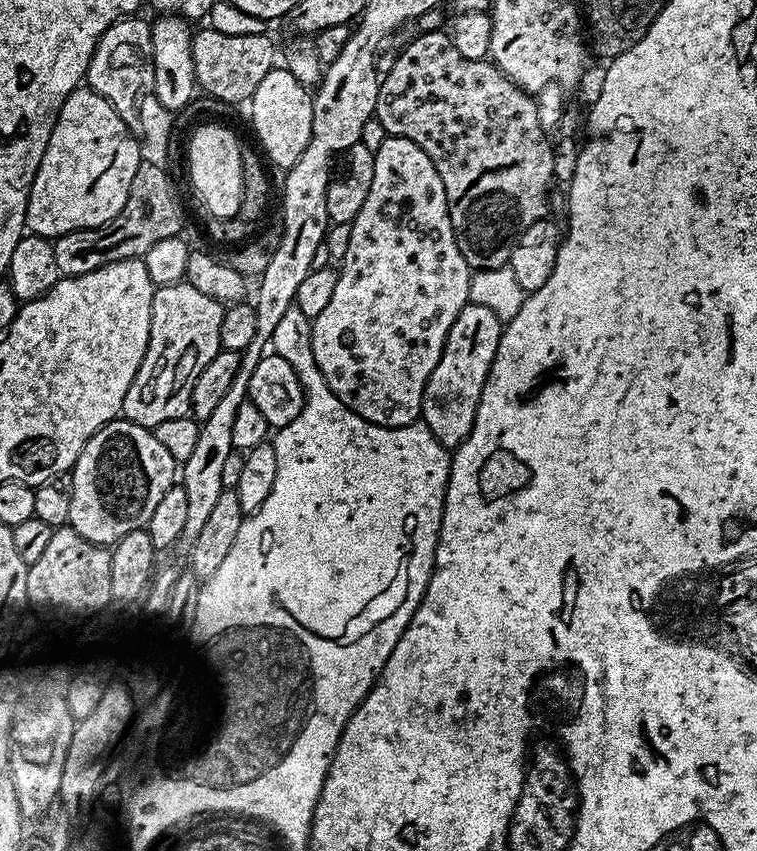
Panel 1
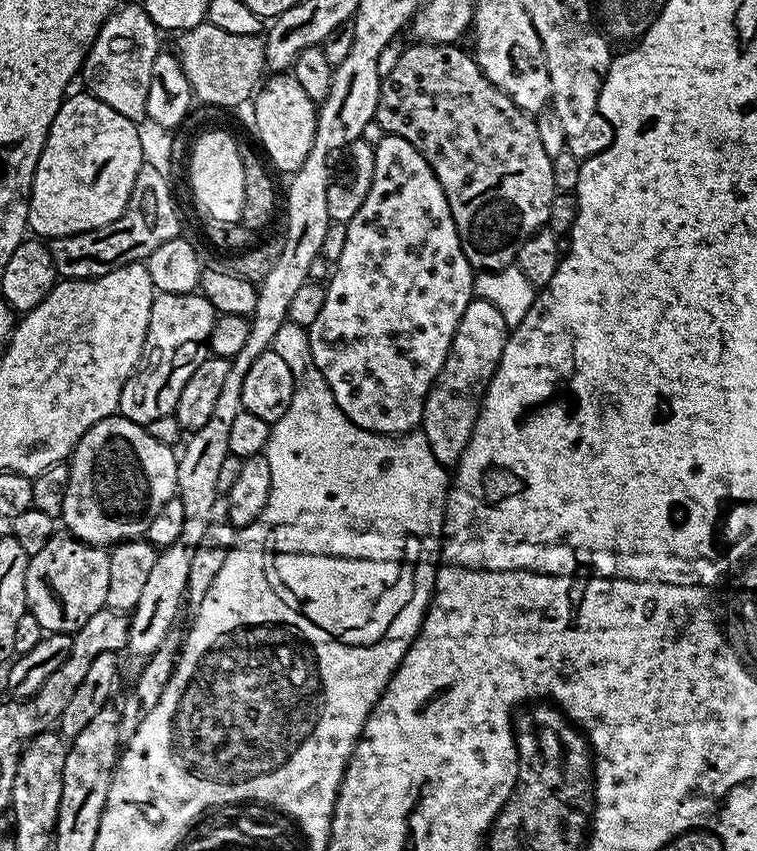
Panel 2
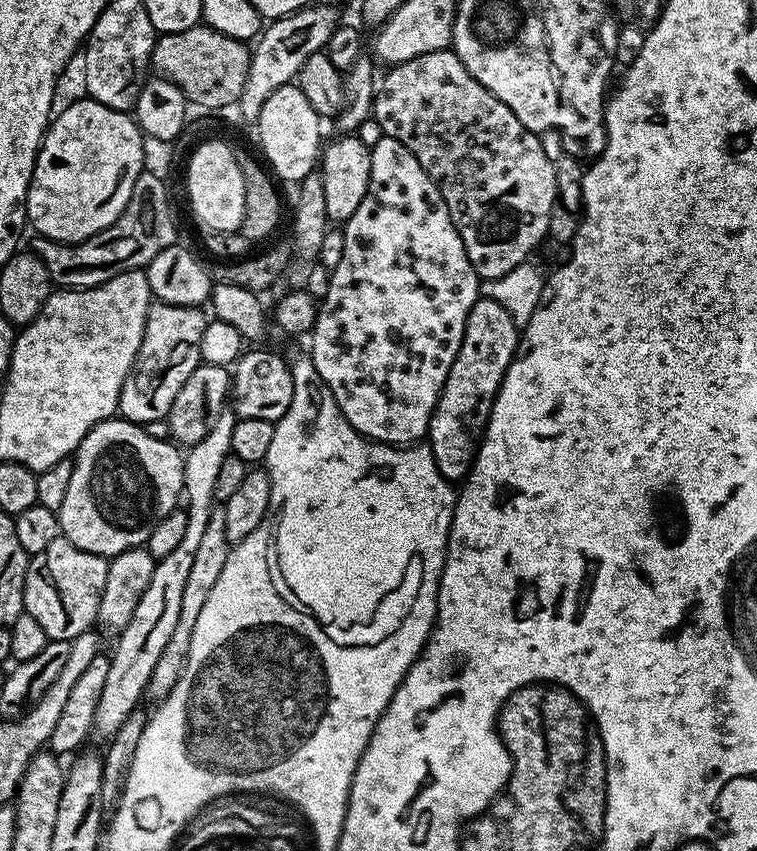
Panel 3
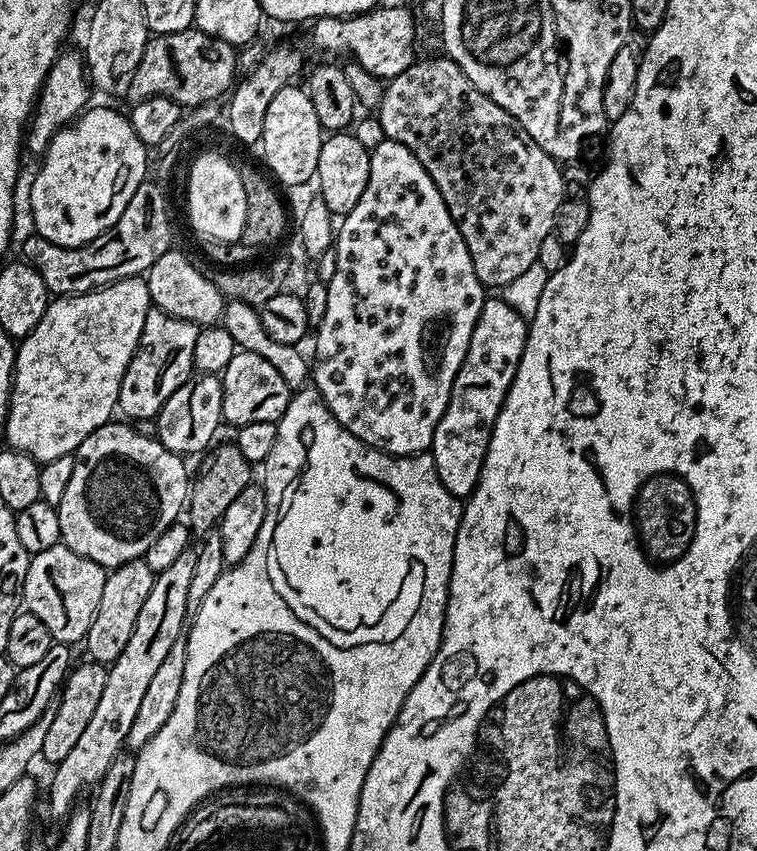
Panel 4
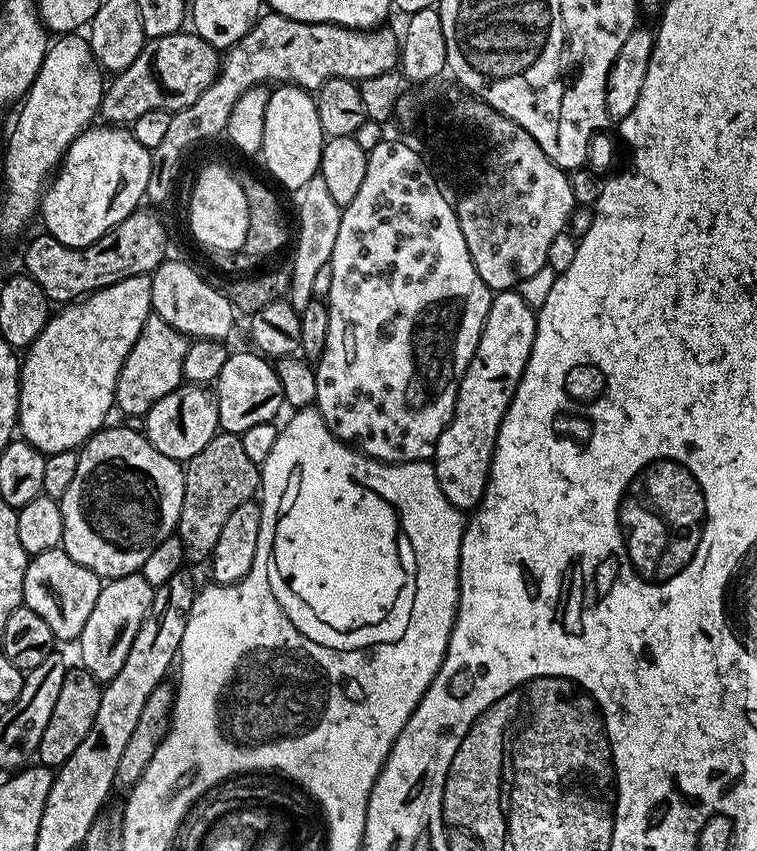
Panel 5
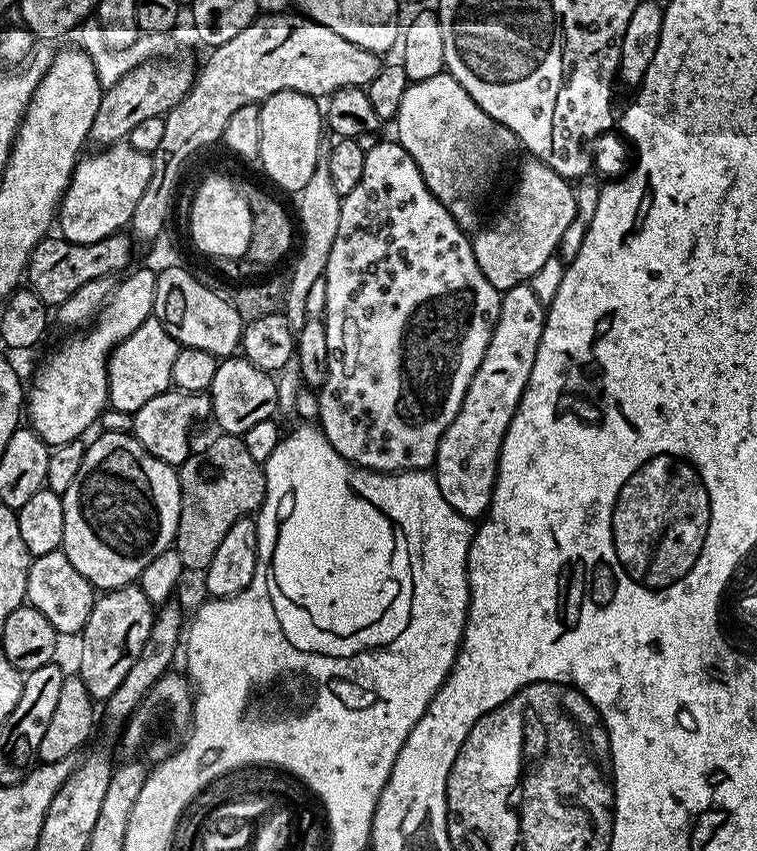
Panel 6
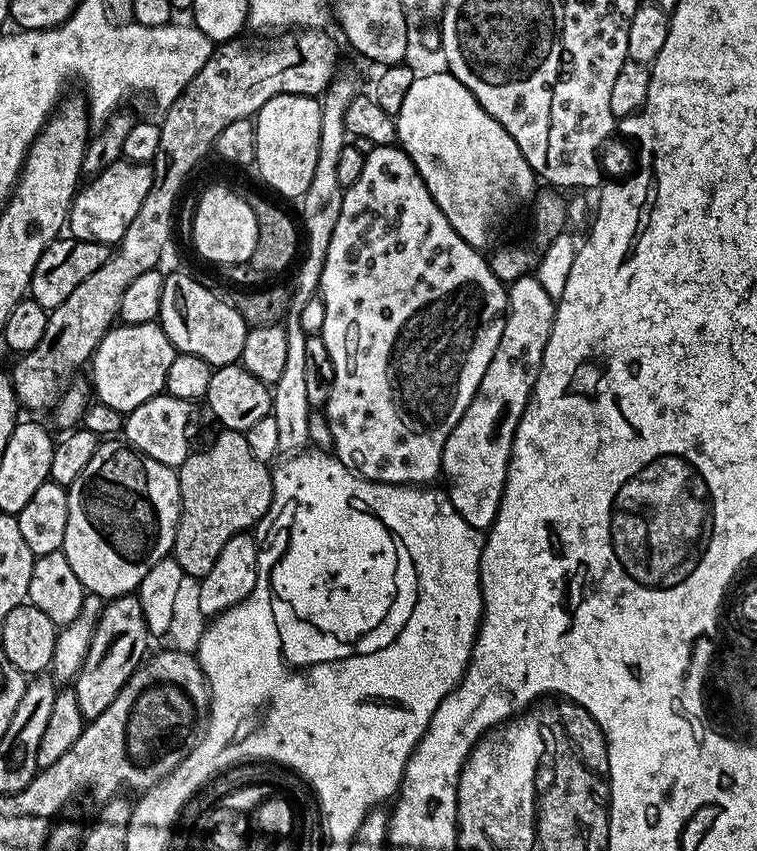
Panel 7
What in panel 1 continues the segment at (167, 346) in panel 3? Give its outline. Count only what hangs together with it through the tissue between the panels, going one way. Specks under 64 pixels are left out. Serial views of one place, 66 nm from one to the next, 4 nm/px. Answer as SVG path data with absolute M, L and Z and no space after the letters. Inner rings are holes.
M187 282L159 285L152 293L152 309L150 310L150 338L146 346L146 354L138 366L138 374L134 382L130 382L130 390L126 390L123 419L134 422L149 430L159 429L159 424L168 424L171 420L180 420L192 411L192 391L198 382L198 374L210 366L210 362L219 354L220 331L225 305L202 294Z

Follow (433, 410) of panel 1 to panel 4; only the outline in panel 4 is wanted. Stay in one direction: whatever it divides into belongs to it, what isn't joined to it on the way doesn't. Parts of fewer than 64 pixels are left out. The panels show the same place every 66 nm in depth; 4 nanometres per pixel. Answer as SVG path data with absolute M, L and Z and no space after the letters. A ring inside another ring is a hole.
M503 298L485 299L474 326L474 334L470 334L466 358L454 378L448 405L434 430L430 449L438 478L452 496L467 498L476 488L492 437L492 427L514 382L527 337L528 324L525 318L507 301Z

